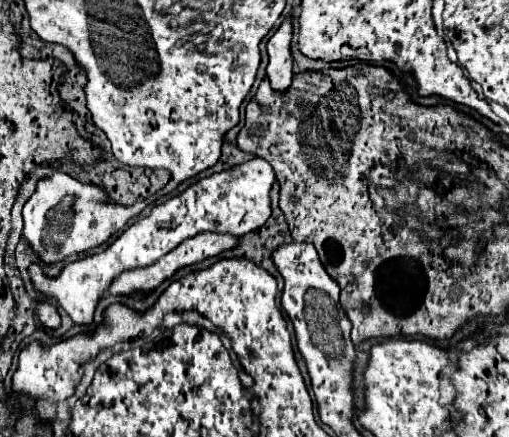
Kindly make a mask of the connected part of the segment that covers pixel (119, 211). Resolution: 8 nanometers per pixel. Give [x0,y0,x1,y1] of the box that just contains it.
[23,170,145,264]

